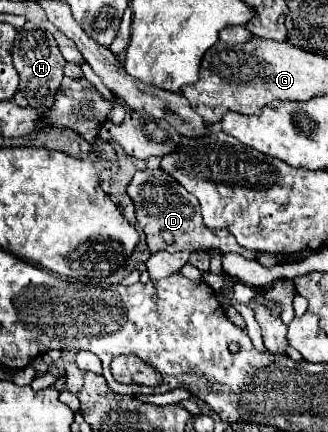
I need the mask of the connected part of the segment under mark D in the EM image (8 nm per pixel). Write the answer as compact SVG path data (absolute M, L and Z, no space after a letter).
M156 167L156 169L136 171L132 183L128 185L128 195L132 197L132 201L136 205L138 225L142 227L142 231L146 235L148 249L152 253L156 253L156 251L176 253L176 251L182 251L182 249L186 249L186 251L220 249L222 253L238 253L246 259L256 259L256 253L242 249L234 241L234 235L230 231L208 229L202 221L198 199L194 195L190 195L188 191L184 191L182 185L178 185L170 175L162 173L162 169Z

